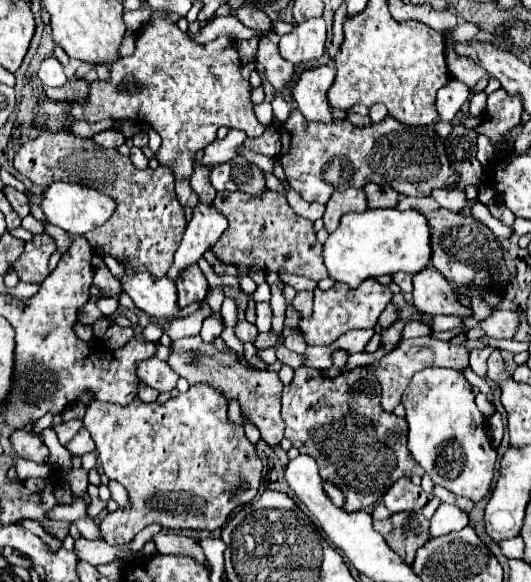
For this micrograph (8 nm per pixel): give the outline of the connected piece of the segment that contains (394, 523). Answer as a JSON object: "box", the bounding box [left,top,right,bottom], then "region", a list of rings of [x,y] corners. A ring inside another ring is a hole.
{"box":[374,512,430,564],"region":[[[398,512],[388,520],[374,520],[374,530],[406,564],[412,564],[414,552],[430,538],[428,524],[422,512]]]}

